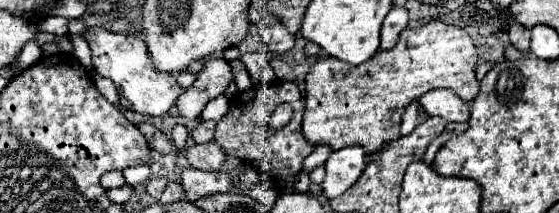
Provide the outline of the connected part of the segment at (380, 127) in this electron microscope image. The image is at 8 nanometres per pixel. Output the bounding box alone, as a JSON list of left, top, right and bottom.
[303,20,479,154]

